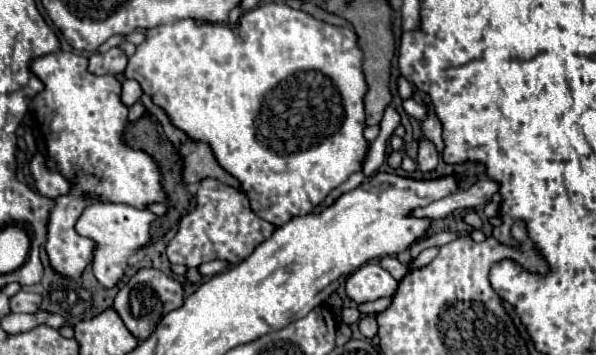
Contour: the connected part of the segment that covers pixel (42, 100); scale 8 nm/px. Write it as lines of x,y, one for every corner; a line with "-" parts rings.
56,51
56,53
36,57
30,63
30,71
44,83
44,91
32,99
32,107
36,111
40,129
46,139
48,157
56,163
58,173
62,173
70,181
70,193
58,197
52,209
50,223
48,223
48,241
44,249
48,253
50,267
58,275
76,281
80,279
84,269
92,265
92,253
96,247
92,239
78,235
74,229
84,207
92,203
124,203
136,209
146,209
152,203
166,203
168,197
166,197
166,191
162,189
162,171
158,161
146,151
132,149
130,145
124,145
122,141
122,135
128,123
128,107
120,101
122,85
114,75
98,77
88,73
88,57
76,55
72,51

